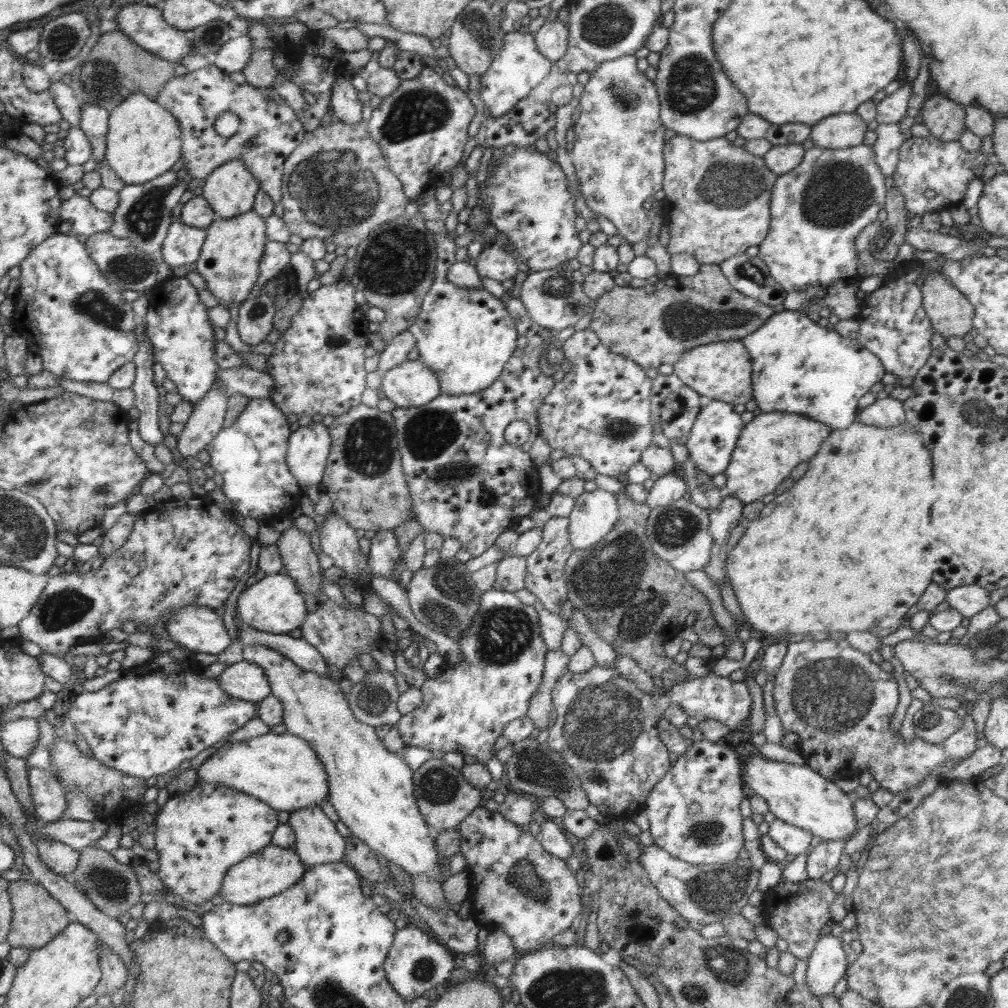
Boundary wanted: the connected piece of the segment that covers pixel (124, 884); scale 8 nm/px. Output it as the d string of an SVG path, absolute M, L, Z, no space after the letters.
M94 843L79 851L79 861L69 878L96 905L100 912L111 917L120 916L140 902L142 895L134 866L120 864L108 851L93 847L93 845Z

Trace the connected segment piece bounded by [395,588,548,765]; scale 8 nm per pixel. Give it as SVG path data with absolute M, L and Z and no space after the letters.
M494 588L481 593L478 613L472 625L456 641L463 660L460 664L444 662L433 678L427 678L419 689L422 702L416 710L402 715L395 724L406 746L434 751L437 755L449 752L476 757L476 763L486 765L495 756L495 743L511 720L527 714L532 696L542 686L547 647L540 633L540 618L536 609L526 605L516 593Z

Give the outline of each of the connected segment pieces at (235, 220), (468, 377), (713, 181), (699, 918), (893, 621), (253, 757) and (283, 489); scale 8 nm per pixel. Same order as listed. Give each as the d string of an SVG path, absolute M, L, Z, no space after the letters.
M254 210L232 218L215 218L208 225L195 272L206 281L205 288L222 306L242 303L258 281L260 262L268 242L265 226L265 219Z
M435 188L417 196L418 212L425 220L436 241L436 274L431 289L426 293L418 316L407 329L416 339L419 360L431 367L438 377L441 394L472 394L488 388L500 376L519 337L507 311L506 298L497 299L481 288L460 288L446 280L446 273L457 262L454 238L444 226L445 215L436 202Z
M676 135L669 140L668 143L665 143L663 148L663 158L665 163L663 190L666 193L664 201L664 224L668 226L669 230L670 239L666 248L671 255L676 254L677 252L686 253L692 255L700 265L719 266L724 260L732 258L731 256L744 253L747 248L750 248L750 246L758 246L760 242L766 238L770 228L771 219L770 200L772 198L774 183L776 182L776 179L778 179L778 175L772 173L772 171L766 167L764 158L749 154L744 146L734 146L734 142L730 142L730 140L727 140L725 137L698 141L683 135Z
M653 844L645 847L639 858L648 873L650 882L662 897L682 918L688 922L704 925L722 922L727 916L738 914L748 904L748 898L757 890L760 871L752 866L750 859L740 859L718 865L701 864L694 866L684 862L663 848Z
M854 421L844 430L834 430L827 437L818 452L811 458L808 470L795 481L792 490L776 496L770 504L765 504L760 515L749 519L741 540L733 549L728 549L725 571L730 579L742 613L749 629L761 632L767 643L778 642L787 636L801 634L811 637L814 632L850 633L870 632L887 636L900 627L900 622L913 611L918 599L932 582L935 572L943 568L944 560L936 556L936 537L930 532L930 506L932 506L932 458L931 452L923 444L919 434L906 422L890 428L878 428L870 424Z
M269 732L244 742L226 743L197 768L197 774L199 782L235 788L264 801L277 811L320 806L329 793L328 775L320 757L306 741L290 733Z
M248 402L246 409L240 414L240 417L236 419L234 424L227 426L226 428L220 429L220 432L217 432L217 435L214 437L214 440L208 444L206 450L210 454L210 466L214 471L220 472L222 474L223 482L223 493L226 495L226 498L232 502L233 513L241 514L242 516L248 516L248 518L254 518L254 520L262 520L263 518L268 518L270 521L275 521L282 523L285 518L290 516L291 508L297 508L299 506L300 498L303 495L303 488L297 483L297 480L292 476L290 469L287 465L286 455L288 448L288 441L290 436L290 424L288 424L288 419L286 415L276 408L272 402Z

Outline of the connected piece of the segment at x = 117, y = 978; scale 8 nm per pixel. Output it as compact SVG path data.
M104 943L101 944L99 959L102 976L93 992L97 997L105 994L112 995L125 985L130 970L125 962Z

